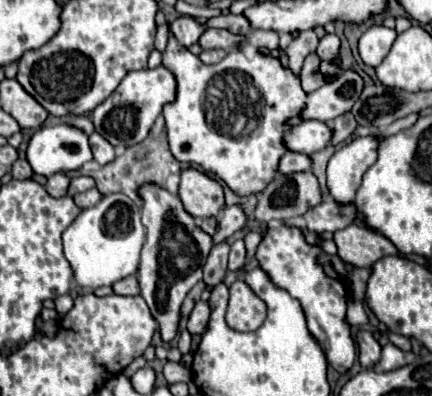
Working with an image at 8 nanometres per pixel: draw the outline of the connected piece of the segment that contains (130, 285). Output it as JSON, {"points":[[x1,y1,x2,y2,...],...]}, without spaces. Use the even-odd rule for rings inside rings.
{"points":[[128,276,128,278,112,284,112,290,114,290,114,294,120,294,120,296,136,296,140,292,136,276]]}

